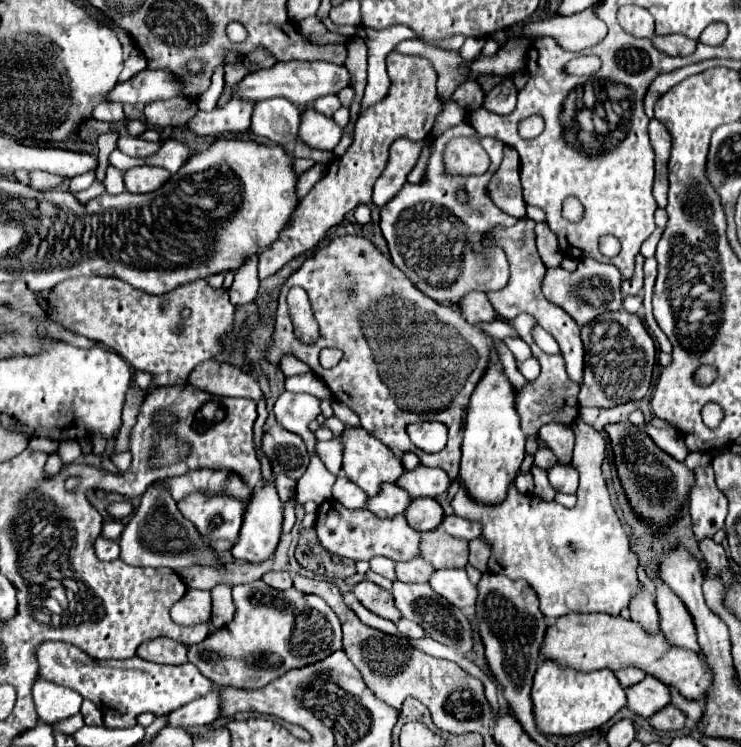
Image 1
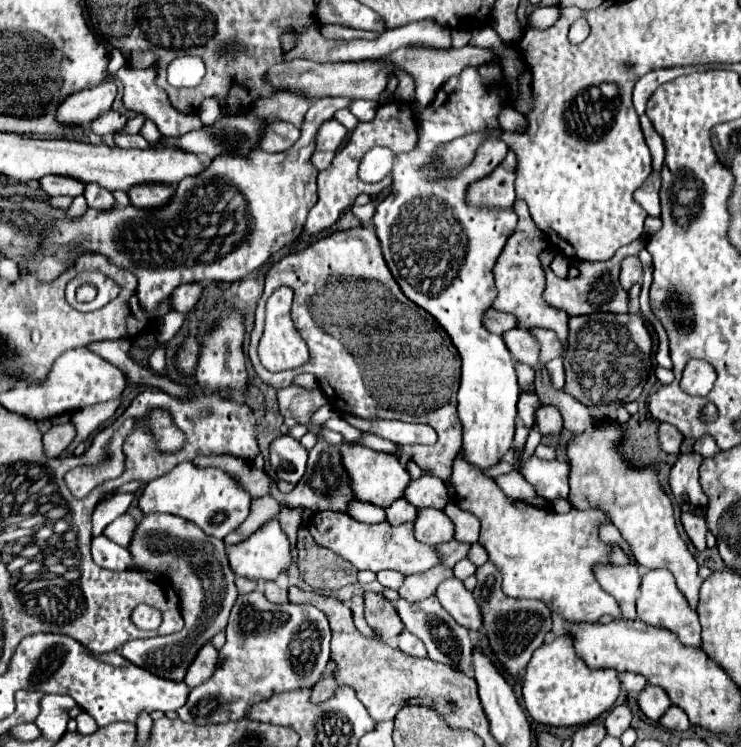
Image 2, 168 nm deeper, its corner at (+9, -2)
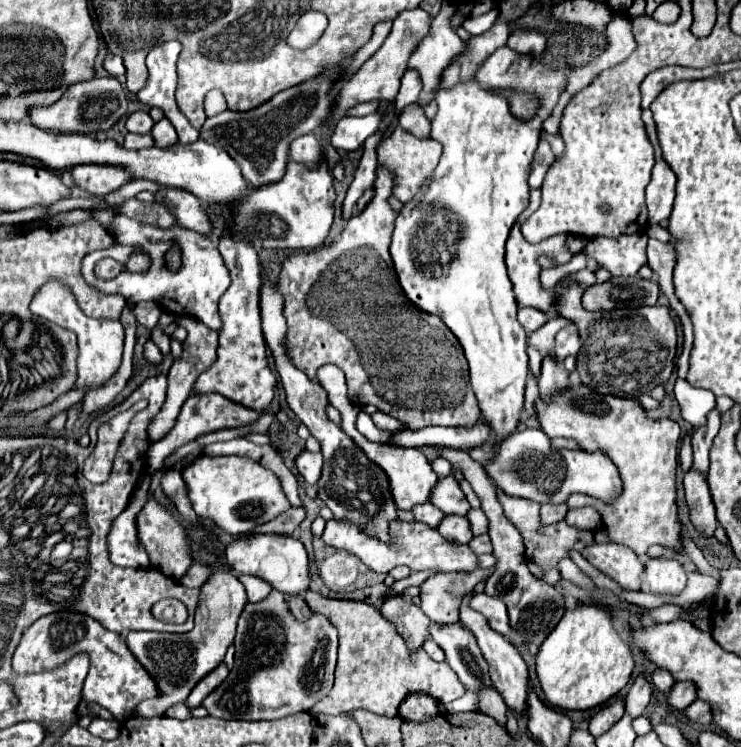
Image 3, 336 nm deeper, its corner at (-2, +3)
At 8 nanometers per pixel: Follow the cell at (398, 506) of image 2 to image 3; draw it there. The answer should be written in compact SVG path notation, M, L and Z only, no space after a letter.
M427 503L427 505L417 505L413 509L413 515L415 515L415 521L423 521L427 525L431 525L433 529L439 527L439 523L443 521L443 511L441 509L435 509L435 505Z

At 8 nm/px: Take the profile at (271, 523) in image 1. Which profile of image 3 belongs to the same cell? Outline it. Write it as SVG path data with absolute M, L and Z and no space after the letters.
M251 535L247 539L239 539L231 543L225 551L227 563L235 573L247 573L265 579L273 589L283 595L301 595L309 589L309 557L303 543L295 537L279 537L279 535Z

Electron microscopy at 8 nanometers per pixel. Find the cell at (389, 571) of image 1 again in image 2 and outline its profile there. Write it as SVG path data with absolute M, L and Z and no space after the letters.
M380 570L380 572L376 572L376 580L382 584L382 586L388 586L388 588L398 588L400 586L400 582L402 582L402 574L398 574L398 572L394 572L394 570Z

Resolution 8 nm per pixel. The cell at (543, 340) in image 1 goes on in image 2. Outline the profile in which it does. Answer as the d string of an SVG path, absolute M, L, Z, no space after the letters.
M554 358L546 364L546 370L548 370L548 376L552 380L552 386L554 388L562 388L564 386L564 368L562 368L562 358Z

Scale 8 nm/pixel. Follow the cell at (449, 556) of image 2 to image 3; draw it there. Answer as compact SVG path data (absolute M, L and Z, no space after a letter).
M479 535L479 537L473 537L473 539L471 539L471 543L469 543L469 547L471 547L477 555L481 555L481 553L491 553L491 551L493 551L489 535Z

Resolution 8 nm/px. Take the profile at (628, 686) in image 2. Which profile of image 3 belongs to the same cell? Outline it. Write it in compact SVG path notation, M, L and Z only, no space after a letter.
M657 669L657 671L653 673L653 677L651 677L651 683L653 683L659 691L667 693L667 691L671 691L671 687L675 685L675 679L673 679L673 675L669 675L667 669Z

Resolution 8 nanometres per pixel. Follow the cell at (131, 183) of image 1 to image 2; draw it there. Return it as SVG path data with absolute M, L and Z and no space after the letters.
M140 184L140 186L132 186L132 190L128 190L128 198L134 206L164 206L164 202L168 202L168 198L172 196L172 186L168 184Z

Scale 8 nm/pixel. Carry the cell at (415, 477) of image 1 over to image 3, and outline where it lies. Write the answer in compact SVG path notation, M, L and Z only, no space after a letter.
M453 475L439 481L435 493L431 495L431 503L439 507L445 515L467 515L471 509Z

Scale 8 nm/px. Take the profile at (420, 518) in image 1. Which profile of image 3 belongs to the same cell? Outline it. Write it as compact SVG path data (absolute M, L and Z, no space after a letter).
M445 517L443 525L439 525L437 531L443 537L447 537L447 541L459 543L459 545L467 545L473 539L473 533L471 533L467 517Z

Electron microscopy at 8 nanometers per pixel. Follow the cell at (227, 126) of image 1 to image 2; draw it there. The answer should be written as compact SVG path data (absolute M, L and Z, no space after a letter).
M124 64L116 74L114 74L116 80L120 80L124 84L124 106L128 110L134 110L136 114L142 114L146 118L150 118L158 130L162 132L162 136L182 136L186 132L192 132L192 130L202 130L204 124L202 120L198 118L198 114L182 114L178 112L164 90L156 88L154 84L154 78L156 78L156 72L154 70L140 70L140 68L132 68L128 64Z

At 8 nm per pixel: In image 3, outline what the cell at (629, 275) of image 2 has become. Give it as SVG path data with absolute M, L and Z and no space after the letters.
M635 233L635 235L621 235L617 239L613 237L593 237L589 239L589 243L585 245L585 255L593 257L597 265L601 265L603 269L611 271L615 277L617 275L623 275L623 277L631 277L631 275L637 275L639 267L647 263L647 255L645 255L645 249L647 249L647 235L645 233Z

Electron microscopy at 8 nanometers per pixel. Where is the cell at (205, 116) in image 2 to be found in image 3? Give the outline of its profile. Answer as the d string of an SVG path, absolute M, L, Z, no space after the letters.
M209 91L205 95L205 113L207 117L213 117L213 115L219 115L227 109L227 103L225 103L225 97L221 91Z

